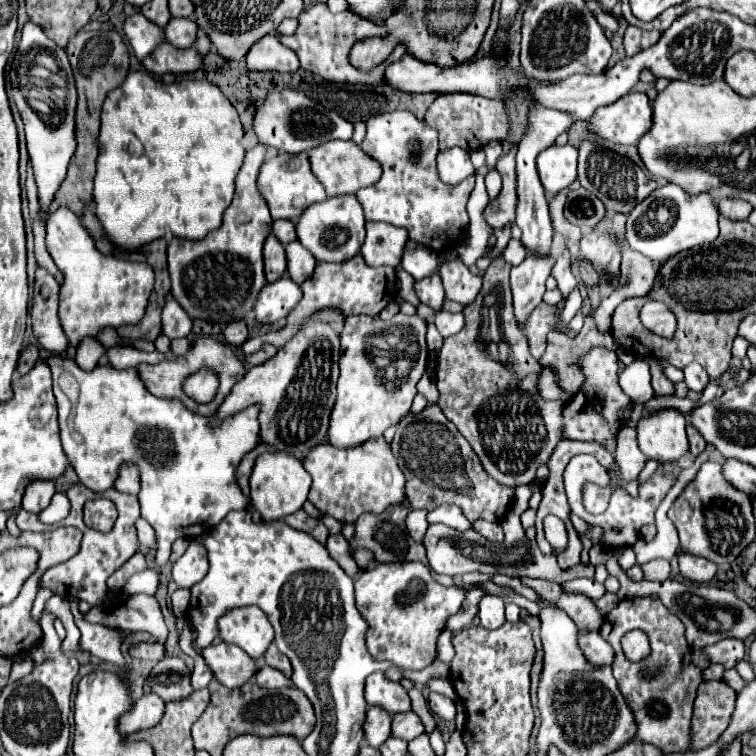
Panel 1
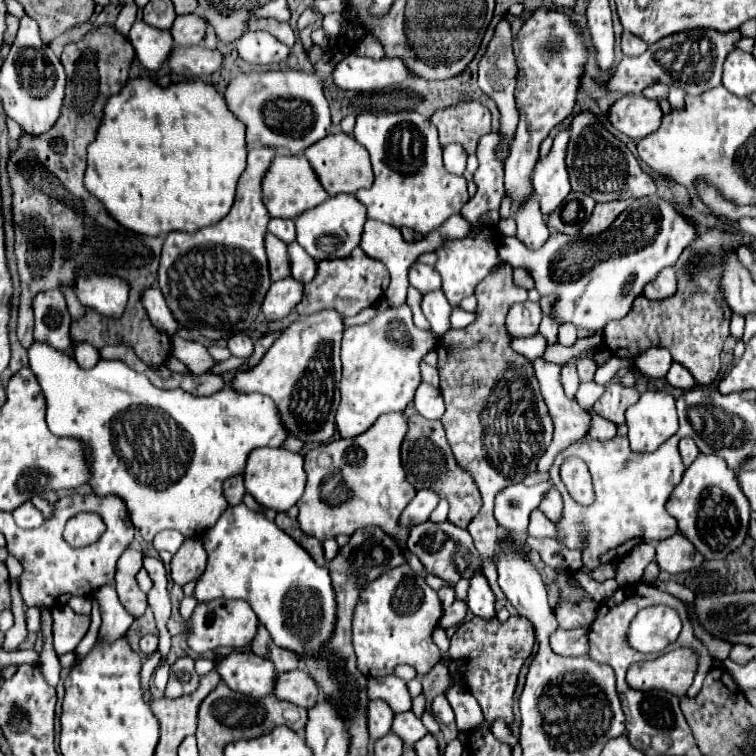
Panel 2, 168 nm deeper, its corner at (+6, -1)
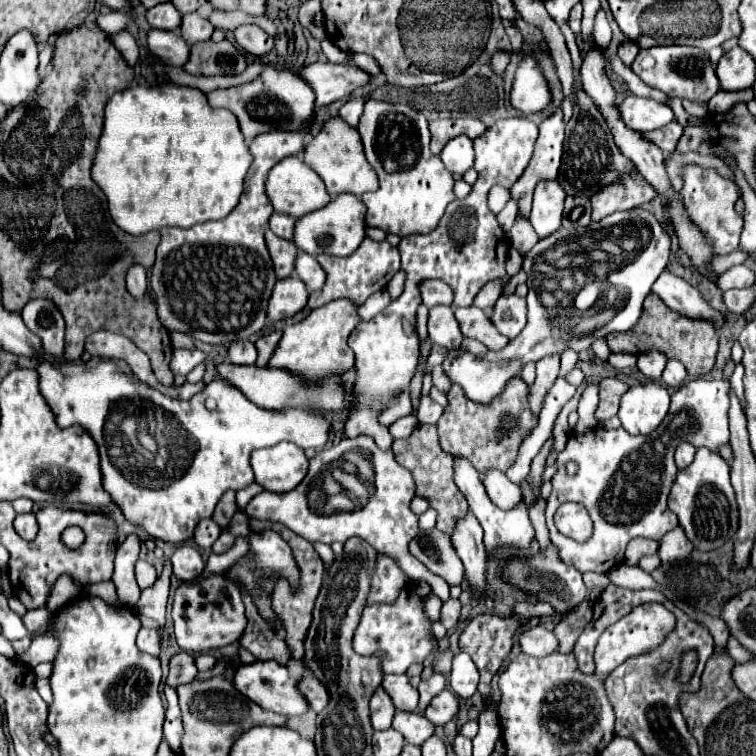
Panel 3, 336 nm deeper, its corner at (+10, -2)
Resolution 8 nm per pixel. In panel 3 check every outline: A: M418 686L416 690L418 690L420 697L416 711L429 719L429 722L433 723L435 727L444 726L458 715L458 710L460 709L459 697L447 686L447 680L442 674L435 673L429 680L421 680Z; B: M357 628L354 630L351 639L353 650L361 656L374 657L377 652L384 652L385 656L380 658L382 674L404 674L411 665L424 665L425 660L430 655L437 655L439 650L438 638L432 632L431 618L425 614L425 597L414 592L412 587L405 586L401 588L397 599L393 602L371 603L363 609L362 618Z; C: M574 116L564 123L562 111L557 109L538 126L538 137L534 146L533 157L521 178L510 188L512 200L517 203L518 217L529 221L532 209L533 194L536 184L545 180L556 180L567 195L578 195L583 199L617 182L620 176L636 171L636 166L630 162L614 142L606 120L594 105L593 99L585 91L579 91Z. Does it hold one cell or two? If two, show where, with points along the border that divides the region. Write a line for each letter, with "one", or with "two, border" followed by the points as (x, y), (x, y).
A: two, border (447, 686), (425, 707), (423, 714)
B: one
C: two, border (565, 124), (561, 162), (556, 178)

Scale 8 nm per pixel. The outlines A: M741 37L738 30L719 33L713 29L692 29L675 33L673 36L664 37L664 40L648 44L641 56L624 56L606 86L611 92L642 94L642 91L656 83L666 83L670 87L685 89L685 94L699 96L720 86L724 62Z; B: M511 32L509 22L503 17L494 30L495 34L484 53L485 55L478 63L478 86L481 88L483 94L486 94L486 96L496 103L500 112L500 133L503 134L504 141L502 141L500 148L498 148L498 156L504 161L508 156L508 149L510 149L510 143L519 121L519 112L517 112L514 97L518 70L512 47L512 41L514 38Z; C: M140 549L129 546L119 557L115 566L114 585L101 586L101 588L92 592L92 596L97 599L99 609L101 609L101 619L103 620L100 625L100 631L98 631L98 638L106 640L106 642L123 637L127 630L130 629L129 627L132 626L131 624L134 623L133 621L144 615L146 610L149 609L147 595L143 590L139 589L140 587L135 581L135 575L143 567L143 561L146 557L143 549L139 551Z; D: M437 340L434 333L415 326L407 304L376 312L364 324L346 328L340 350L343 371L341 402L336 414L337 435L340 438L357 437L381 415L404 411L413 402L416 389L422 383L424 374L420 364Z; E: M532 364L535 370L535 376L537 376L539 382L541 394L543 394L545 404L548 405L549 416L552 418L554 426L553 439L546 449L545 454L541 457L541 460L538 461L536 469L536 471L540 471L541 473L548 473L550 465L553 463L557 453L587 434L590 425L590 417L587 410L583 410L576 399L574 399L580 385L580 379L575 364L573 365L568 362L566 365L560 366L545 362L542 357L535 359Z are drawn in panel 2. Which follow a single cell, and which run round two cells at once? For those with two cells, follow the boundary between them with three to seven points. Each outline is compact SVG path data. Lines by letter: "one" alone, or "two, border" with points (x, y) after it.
A: one
B: one
C: two, border (114, 584), (120, 603), (136, 617)
D: one
E: two, border (561, 366), (559, 373), (562, 387), (564, 392), (573, 398)

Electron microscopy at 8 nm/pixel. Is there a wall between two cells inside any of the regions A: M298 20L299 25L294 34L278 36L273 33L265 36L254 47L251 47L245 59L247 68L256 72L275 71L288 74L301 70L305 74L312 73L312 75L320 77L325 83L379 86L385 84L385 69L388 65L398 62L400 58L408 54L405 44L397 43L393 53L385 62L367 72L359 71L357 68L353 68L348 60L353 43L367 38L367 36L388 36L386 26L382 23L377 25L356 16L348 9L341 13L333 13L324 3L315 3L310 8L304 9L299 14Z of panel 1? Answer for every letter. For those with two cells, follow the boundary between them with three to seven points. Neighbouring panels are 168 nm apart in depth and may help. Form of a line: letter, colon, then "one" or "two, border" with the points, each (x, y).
A: two, border (279, 36), (279, 40), (298, 58), (300, 69)

